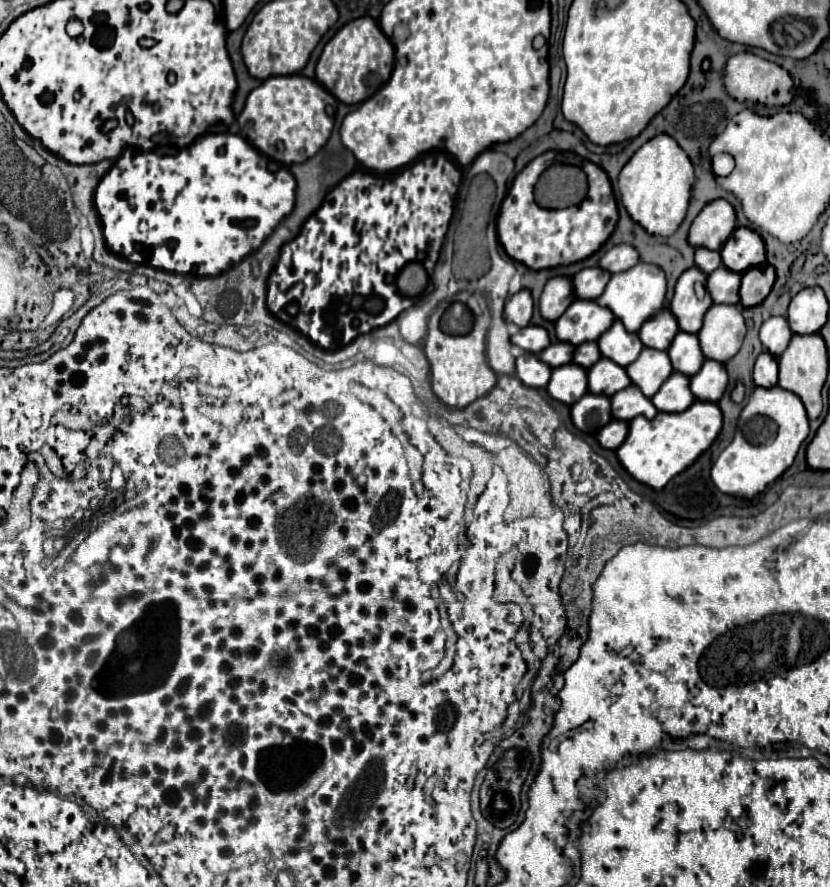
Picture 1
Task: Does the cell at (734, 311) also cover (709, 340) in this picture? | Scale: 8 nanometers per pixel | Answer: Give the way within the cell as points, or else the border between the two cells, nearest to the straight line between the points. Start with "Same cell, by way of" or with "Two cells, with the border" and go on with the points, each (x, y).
Same cell, by way of (719, 326)

